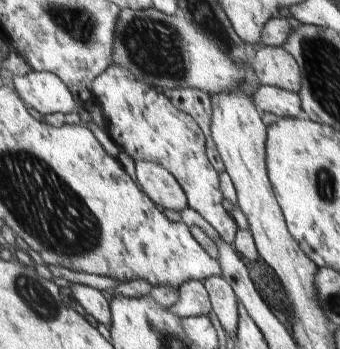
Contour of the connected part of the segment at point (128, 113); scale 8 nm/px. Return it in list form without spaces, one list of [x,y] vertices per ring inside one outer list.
[[[112,65],[94,84],[94,95],[104,111],[107,132],[118,145],[123,158],[129,163],[137,160],[153,161],[165,167],[182,185],[189,199],[189,207],[201,215],[226,243],[233,245],[238,234],[238,224],[233,216],[223,207],[223,195],[219,189],[219,173],[207,154],[206,144],[209,137],[205,135],[197,121],[180,111],[156,86],[137,80],[126,68]]]

